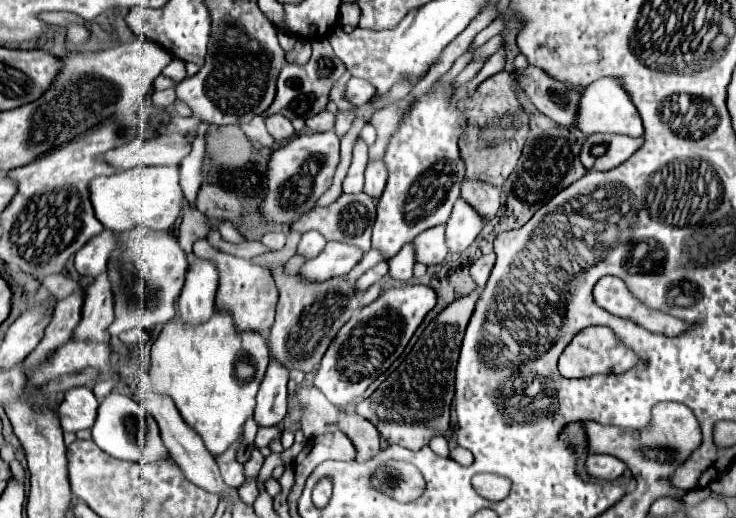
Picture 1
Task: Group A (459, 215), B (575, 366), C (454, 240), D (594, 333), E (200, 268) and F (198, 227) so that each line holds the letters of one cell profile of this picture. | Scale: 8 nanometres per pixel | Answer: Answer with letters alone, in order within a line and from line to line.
A C
B D
E
F

